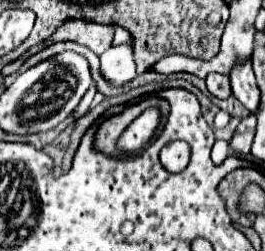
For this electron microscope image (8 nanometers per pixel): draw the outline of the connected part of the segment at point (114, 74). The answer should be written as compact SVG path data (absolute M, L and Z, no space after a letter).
M131 43L111 47L101 55L101 75L111 87L123 87L135 79L135 61L131 55Z

